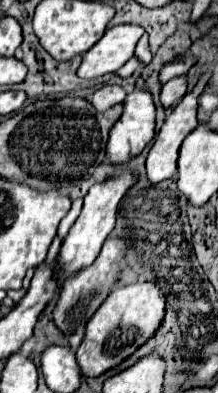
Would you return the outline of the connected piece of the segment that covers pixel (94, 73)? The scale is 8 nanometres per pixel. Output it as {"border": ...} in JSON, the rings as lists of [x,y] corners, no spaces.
{"border":[[[121,24],[109,28],[103,38],[83,54],[83,62],[77,70],[79,78],[91,80],[103,74],[117,72],[135,52],[137,40],[143,36],[143,28],[133,24]]]}

